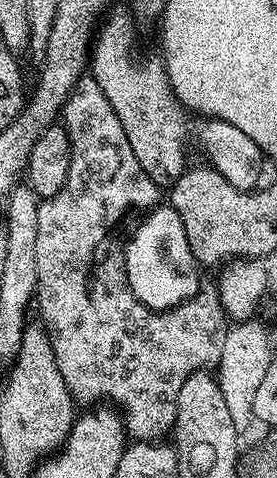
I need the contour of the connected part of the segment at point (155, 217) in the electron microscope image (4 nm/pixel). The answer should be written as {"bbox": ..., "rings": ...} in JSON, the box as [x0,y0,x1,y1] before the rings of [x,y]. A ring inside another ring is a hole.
{"bbox":[124,204,202,309],"rings":[[[170,204],[151,208],[124,245],[124,269],[128,286],[149,309],[172,309],[188,301],[202,287],[201,270],[191,251],[184,223]]]}

